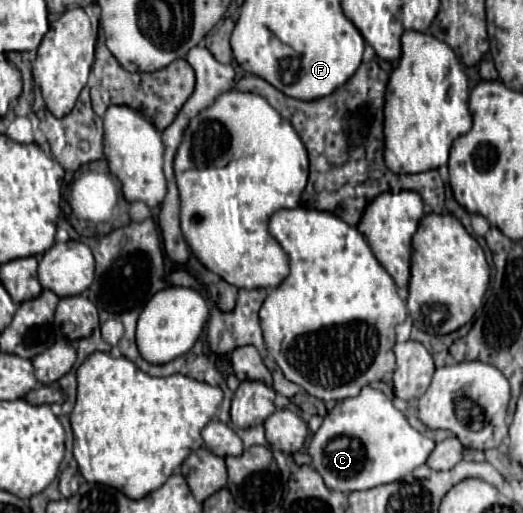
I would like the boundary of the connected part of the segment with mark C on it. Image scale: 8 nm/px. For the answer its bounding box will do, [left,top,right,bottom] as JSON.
[309,387,435,493]

